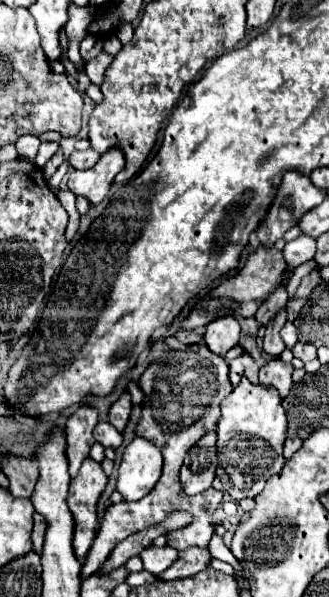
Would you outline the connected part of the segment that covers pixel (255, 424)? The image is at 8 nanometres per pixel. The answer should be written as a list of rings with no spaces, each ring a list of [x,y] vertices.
[[[242,379],[238,387],[220,403],[222,417],[218,421],[218,451],[226,447],[226,439],[234,439],[234,435],[250,435],[250,439],[262,439],[270,447],[270,459],[274,459],[274,473],[278,473],[284,467],[284,457],[282,457],[282,447],[286,441],[286,413],[284,407],[280,405],[282,399],[278,391],[266,389],[262,385],[252,385],[248,379]]]

